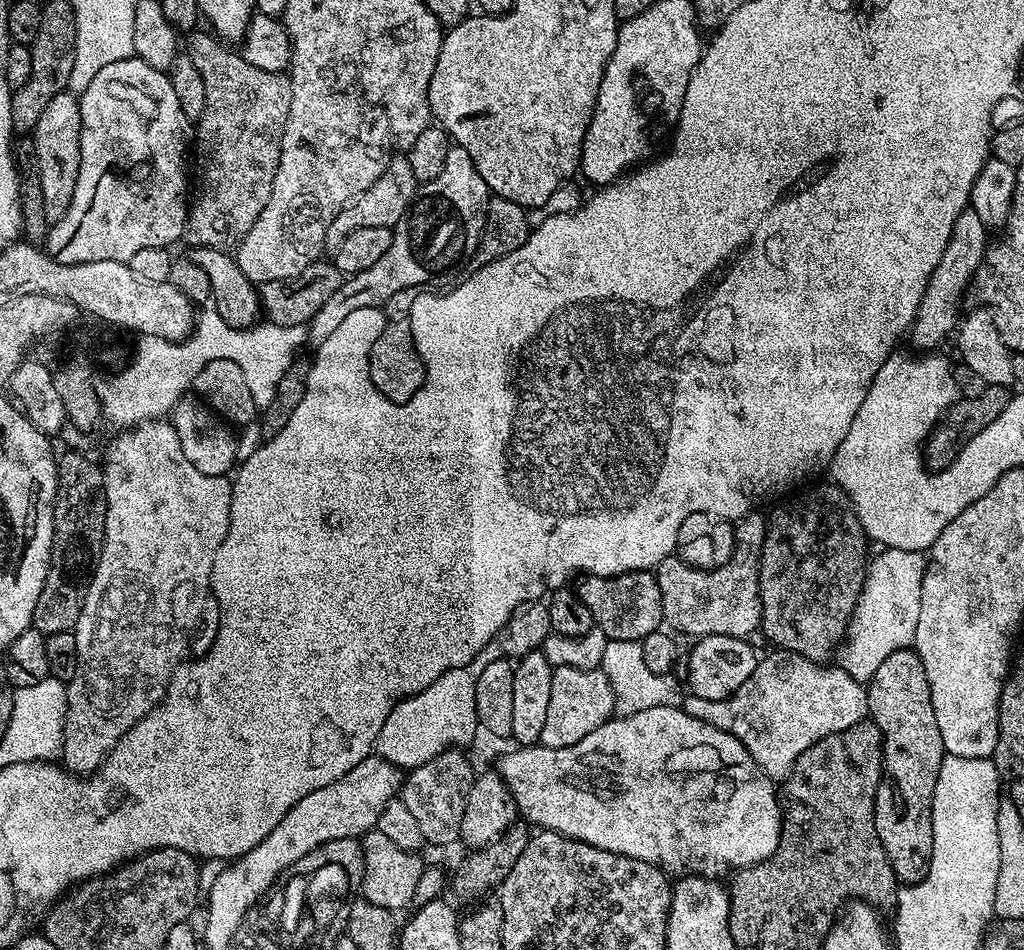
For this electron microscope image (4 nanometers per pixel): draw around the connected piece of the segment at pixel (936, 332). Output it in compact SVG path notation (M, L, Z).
M971 206L958 214L958 222L954 222L954 230L950 234L950 242L946 242L946 250L942 250L942 258L930 274L930 282L922 294L922 302L916 311L916 321L912 323L910 337L920 350L936 350L944 339L951 337L957 331L958 321L961 319L960 299L964 291L969 291L980 263L984 261L984 254L990 243L990 230L985 227L982 218Z

